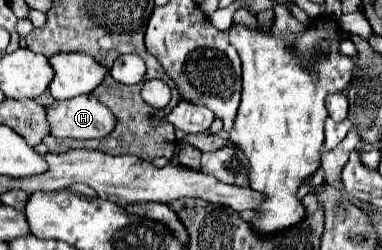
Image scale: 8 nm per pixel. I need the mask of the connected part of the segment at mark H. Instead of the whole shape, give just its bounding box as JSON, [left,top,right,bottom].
[47,95,115,139]

